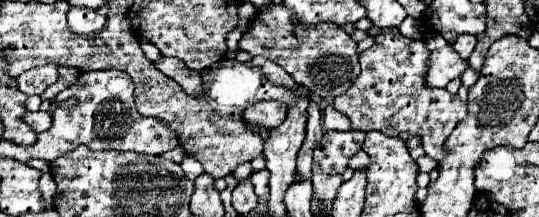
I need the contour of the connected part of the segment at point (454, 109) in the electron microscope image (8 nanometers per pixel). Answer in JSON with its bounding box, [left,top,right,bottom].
[333,29,467,161]

